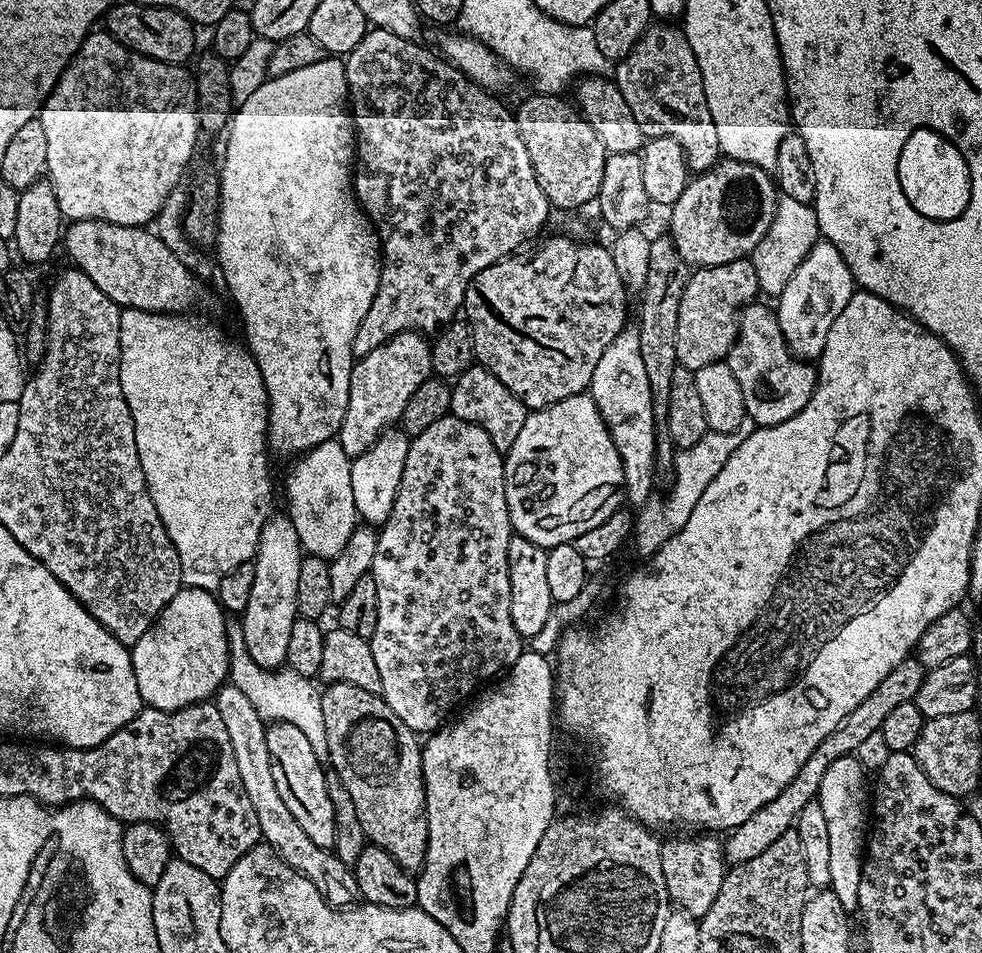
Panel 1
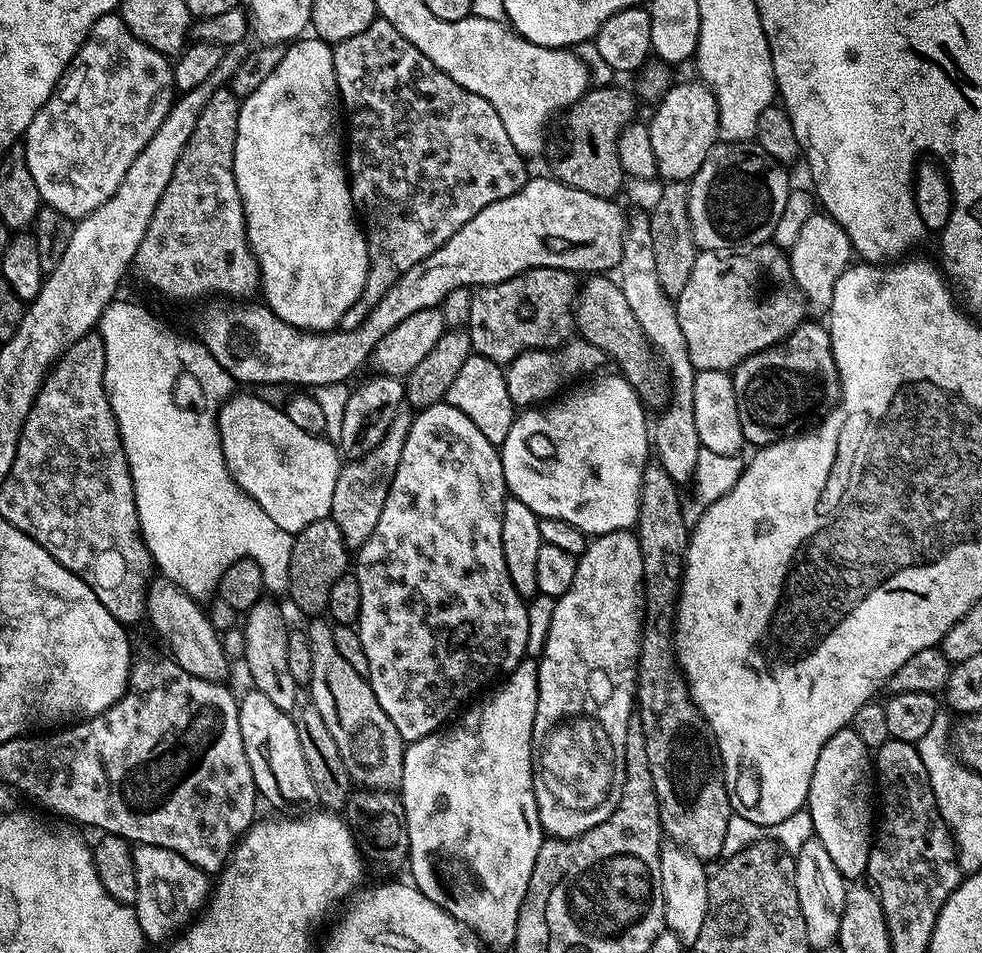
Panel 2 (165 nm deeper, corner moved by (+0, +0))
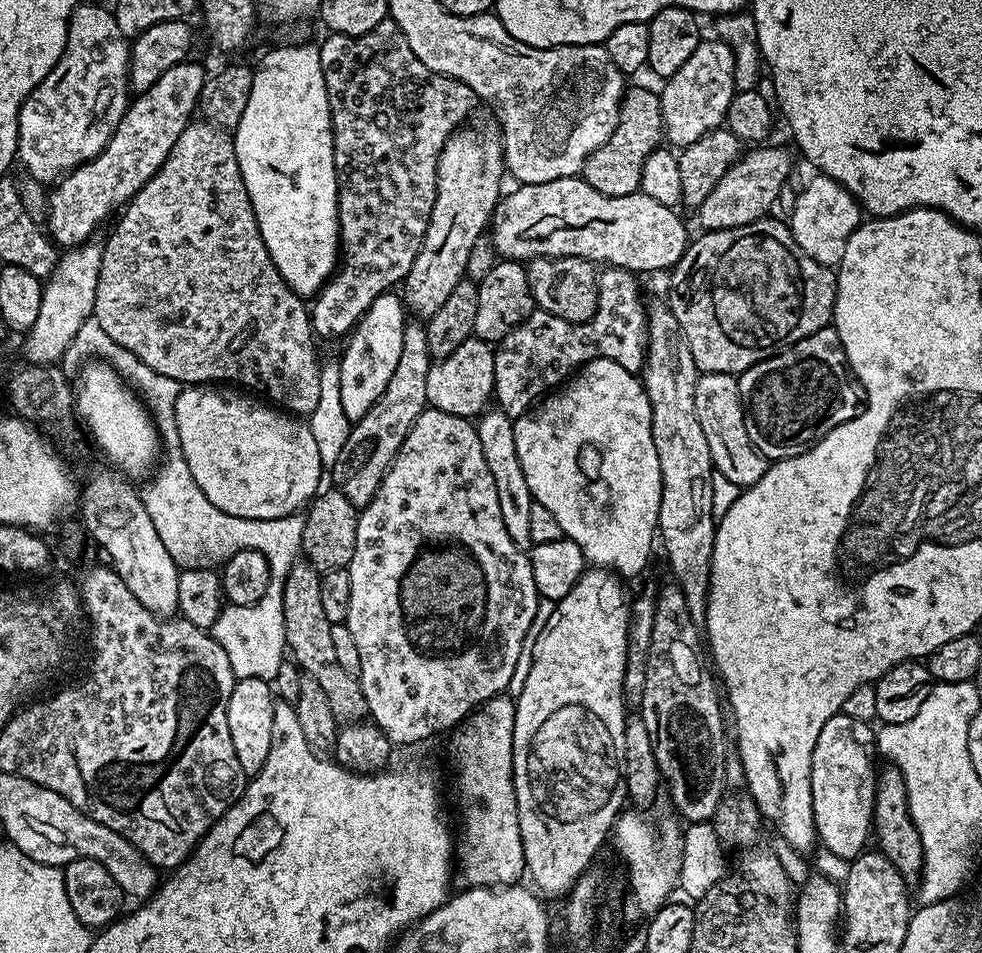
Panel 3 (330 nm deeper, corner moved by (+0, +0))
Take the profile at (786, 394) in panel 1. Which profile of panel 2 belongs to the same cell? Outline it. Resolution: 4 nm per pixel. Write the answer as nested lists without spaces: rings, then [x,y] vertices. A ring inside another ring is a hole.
[[[805,322],[798,325],[781,344],[770,346],[750,358],[746,358],[731,373],[734,394],[738,398],[738,414],[742,422],[742,434],[749,445],[776,444],[797,435],[794,425],[807,414],[812,422],[819,422],[840,403],[840,375],[834,362],[832,339],[823,323]]]

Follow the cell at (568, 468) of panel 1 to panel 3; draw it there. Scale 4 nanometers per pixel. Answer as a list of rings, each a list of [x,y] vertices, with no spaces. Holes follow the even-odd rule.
[[[606,358],[590,361],[523,416],[515,417],[514,446],[533,501],[550,510],[563,535],[578,542],[589,565],[607,568],[621,578],[636,576],[647,566],[652,539],[658,536],[662,474],[652,437],[650,402],[637,373],[622,370],[618,362]]]

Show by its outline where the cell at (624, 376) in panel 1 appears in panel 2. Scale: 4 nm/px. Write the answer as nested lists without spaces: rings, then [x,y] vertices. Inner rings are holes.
[[[623,528],[617,532],[607,532],[601,536],[589,539],[587,548],[576,561],[574,582],[570,582],[570,590],[566,594],[555,597],[552,617],[548,620],[548,633],[544,636],[544,649],[538,655],[536,673],[538,674],[538,706],[534,714],[534,734],[532,735],[532,759],[534,761],[534,790],[538,802],[538,818],[545,833],[557,840],[572,840],[586,830],[606,822],[610,814],[618,806],[622,798],[624,785],[624,747],[626,746],[626,726],[634,715],[636,699],[636,671],[640,657],[640,622],[644,606],[644,579],[642,578],[642,546],[638,542],[635,531]],[[585,712],[594,723],[600,727],[600,732],[548,732],[559,726],[563,720],[571,716],[580,716]]]

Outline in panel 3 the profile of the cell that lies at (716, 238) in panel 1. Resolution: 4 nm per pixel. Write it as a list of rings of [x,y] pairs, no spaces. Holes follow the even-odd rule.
[[[756,146],[753,152],[745,151],[736,163],[731,164],[726,170],[726,174],[718,182],[718,186],[714,186],[714,190],[710,190],[710,194],[706,194],[706,202],[702,202],[702,206],[698,209],[700,216],[700,228],[717,232],[718,230],[730,230],[738,226],[746,226],[755,220],[763,220],[769,215],[768,212],[781,199],[782,193],[785,191],[784,183],[788,180],[788,171],[792,168],[792,158],[789,152],[784,148],[764,148],[768,146]]]

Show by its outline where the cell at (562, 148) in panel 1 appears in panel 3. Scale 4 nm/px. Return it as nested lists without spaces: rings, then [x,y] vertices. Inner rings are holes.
[[[629,87],[620,99],[620,113],[614,134],[590,158],[586,158],[582,179],[594,186],[598,194],[607,196],[625,196],[640,191],[642,165],[655,148],[661,147],[665,139],[662,122],[662,106],[659,95],[648,88]]]

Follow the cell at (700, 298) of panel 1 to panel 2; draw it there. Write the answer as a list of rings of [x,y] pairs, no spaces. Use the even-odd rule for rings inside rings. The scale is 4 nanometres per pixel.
[[[774,243],[758,245],[751,251],[701,251],[694,262],[694,270],[690,270],[690,278],[682,290],[680,296],[675,297],[676,313],[678,314],[678,326],[682,326],[682,334],[686,338],[686,350],[690,354],[690,362],[701,372],[706,370],[718,370],[731,373],[746,358],[758,354],[775,344],[781,344],[798,325],[805,323],[809,315],[808,303],[804,300],[802,290],[798,290],[798,282],[794,282],[794,274],[790,270],[788,252],[779,248]]]

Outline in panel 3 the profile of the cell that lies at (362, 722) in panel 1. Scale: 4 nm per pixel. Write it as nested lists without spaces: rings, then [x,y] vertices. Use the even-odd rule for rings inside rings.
[[[296,562],[292,565],[288,577],[283,580],[282,591],[278,599],[285,606],[285,642],[291,659],[298,665],[303,675],[314,678],[322,686],[326,699],[330,701],[330,710],[334,710],[337,721],[351,722],[365,719],[368,707],[366,698],[360,689],[360,681],[342,670],[338,658],[334,655],[334,641],[330,635],[332,623],[322,610],[321,573],[313,564]]]

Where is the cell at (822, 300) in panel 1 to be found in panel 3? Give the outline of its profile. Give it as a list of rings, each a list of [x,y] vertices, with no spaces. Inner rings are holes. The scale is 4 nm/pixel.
[[[823,174],[813,177],[801,192],[795,193],[790,227],[794,242],[798,242],[798,246],[802,246],[802,250],[814,258],[814,262],[835,269],[842,262],[842,254],[846,254],[846,242],[850,234],[854,234],[854,230],[862,223],[862,209],[859,202],[834,178]]]

